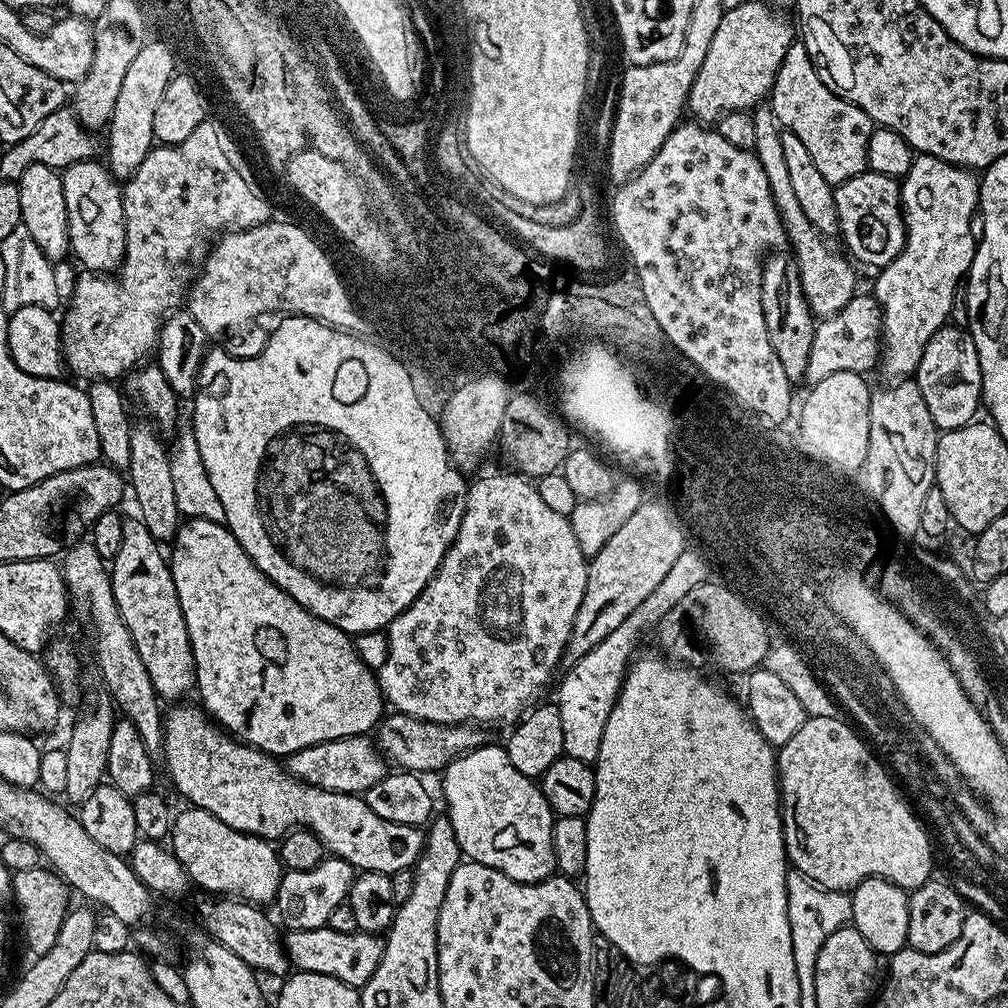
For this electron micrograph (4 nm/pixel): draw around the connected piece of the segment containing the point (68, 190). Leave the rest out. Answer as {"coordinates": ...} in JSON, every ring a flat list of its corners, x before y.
{"coordinates":[[95,159,83,160,70,165,62,172,62,195,66,197,68,215,68,246,71,255,76,255,75,263,81,269,101,274,112,274,124,261,126,250,126,226,124,225,124,197,121,185,103,163,96,164]]}

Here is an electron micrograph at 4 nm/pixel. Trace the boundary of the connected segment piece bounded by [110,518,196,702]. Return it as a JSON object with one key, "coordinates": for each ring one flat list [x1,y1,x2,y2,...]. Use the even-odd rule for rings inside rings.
{"coordinates":[[139,518,125,519,122,526,122,547,110,561,110,575,114,602,122,614,122,622,126,622,126,630,130,630,130,638,134,638,134,646,138,646,138,654,142,654,146,674,150,674,150,682,154,682,157,696,164,702,176,702,187,697,184,695,196,688,196,663,186,630,186,618,182,618,182,606,178,602,178,590,174,590,172,569,165,553,164,556,160,553,160,548,161,545,152,537,150,530,146,530]]}

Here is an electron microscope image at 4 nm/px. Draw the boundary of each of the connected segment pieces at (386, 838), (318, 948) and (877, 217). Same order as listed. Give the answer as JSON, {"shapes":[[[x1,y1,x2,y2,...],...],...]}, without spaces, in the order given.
{"shapes":[[[180,702,167,709,164,716,164,747,162,757,168,767,168,776,172,784,188,799,187,803,194,808,201,808,214,818,226,822,239,832,259,834,269,842,279,841,294,828,307,828,314,833,331,855,342,858,360,872,393,873,412,868,418,857,424,855,423,827,415,824,390,822,378,814,368,804,363,795,351,792,331,792,318,786,308,784,297,776,291,776,283,763,275,755,253,748,251,744,237,740,235,736,224,731,213,722,203,707,195,703]],[[327,926,314,930,289,931,283,937,284,951,288,953,288,963,295,971,326,974,330,978,338,978,338,982,346,982,357,990,378,970,384,953,384,940,377,933,355,931,342,934]],[[871,170,859,172,854,178,846,182,835,185,834,188,834,206,838,210,838,233,839,239,844,239,844,244,849,248,853,261,861,265,868,265,875,270,885,268,904,248,904,211,900,208,900,180,894,176,878,174]]]}

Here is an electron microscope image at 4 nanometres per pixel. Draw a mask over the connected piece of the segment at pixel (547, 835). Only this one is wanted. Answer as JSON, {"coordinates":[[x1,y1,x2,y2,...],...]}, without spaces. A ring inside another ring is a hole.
{"coordinates":[[489,742,482,745,481,748,476,748,473,752,467,752,465,756,460,756,456,760,451,760,451,762,448,763,448,767,445,768,442,773,442,779,444,779,444,804,448,807,446,819,454,826,454,834,460,843,461,853,463,853,471,863,490,866,494,870,506,874,506,878,514,878,514,882,518,882,519,884,537,884,538,882,547,880,549,876,557,871,554,838,552,837,554,821,552,807,546,802,546,798,540,790,539,783,537,783,533,777,522,774,522,770,516,769,514,762,510,762,507,747,500,745,499,748,495,742]]}

